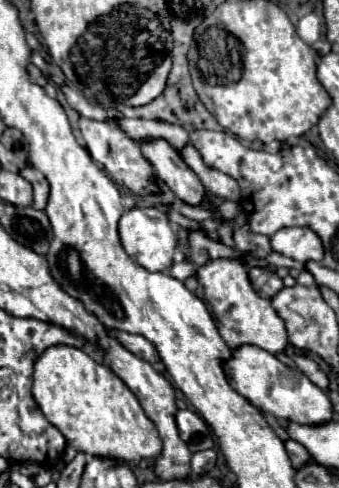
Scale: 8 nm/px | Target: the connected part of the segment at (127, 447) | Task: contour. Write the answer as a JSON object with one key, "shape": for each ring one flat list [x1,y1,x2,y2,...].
{"shape":[[53,345,45,349,33,365,33,397,41,407,43,415,55,425,69,445,77,451,85,451,95,457,109,457,139,467,151,467,155,457,161,453,161,439,153,421,143,413,133,391,111,371,111,367,95,363,83,349,71,345]]}

